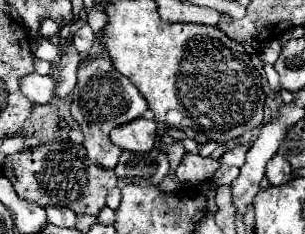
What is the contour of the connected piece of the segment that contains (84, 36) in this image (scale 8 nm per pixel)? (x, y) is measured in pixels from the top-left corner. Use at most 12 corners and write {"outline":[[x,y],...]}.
{"outline":[[87,23],[73,35],[81,57],[89,55],[95,33]]}

